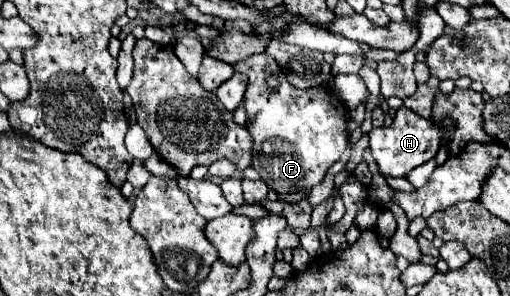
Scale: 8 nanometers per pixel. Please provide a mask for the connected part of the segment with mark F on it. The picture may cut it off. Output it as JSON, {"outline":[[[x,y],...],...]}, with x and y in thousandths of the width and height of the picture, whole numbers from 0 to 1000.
{"outline":[[[520,179],[496,186],[457,226],[488,260],[476,355],[488,395],[480,429],[500,483],[496,571],[543,652],[610,652],[684,497],[680,361],[661,321],[625,294],[602,307],[578,301],[547,233],[531,233],[547,220]]]}

